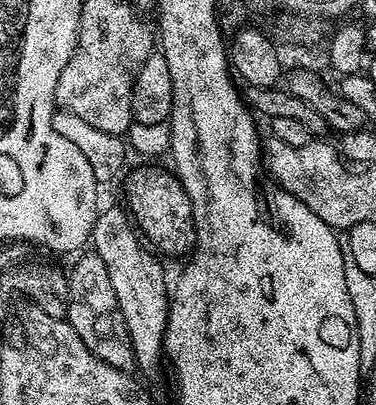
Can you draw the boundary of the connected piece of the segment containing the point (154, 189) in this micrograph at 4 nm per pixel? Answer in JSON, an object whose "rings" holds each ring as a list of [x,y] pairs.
{"rings":[[[155,166],[137,167],[124,180],[123,194],[127,197],[128,207],[126,206],[126,209],[129,214],[129,209],[131,209],[132,215],[130,214],[130,217],[137,227],[138,233],[160,255],[168,254],[171,258],[181,257],[180,259],[182,259],[184,256],[190,255],[195,244],[193,208],[185,188],[179,183],[178,177],[170,169],[167,170],[158,170]]]}

